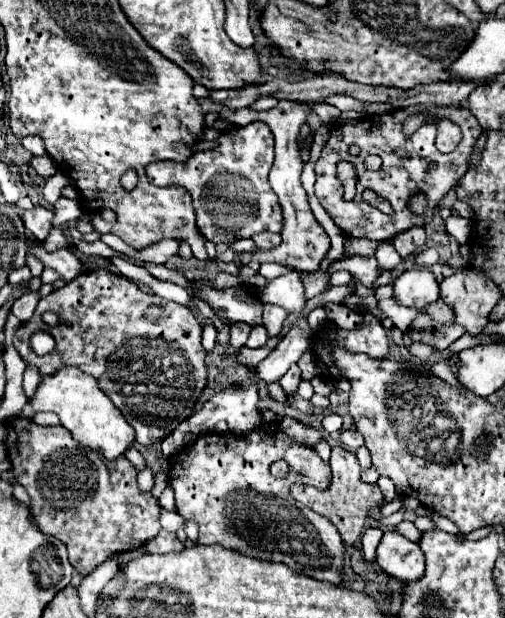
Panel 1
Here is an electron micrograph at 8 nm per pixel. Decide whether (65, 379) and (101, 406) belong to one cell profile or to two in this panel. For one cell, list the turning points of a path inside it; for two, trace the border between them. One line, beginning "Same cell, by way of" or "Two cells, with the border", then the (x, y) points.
Same cell, by way of (80, 399)

